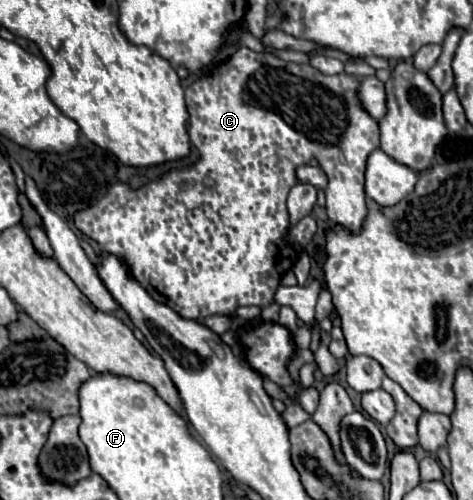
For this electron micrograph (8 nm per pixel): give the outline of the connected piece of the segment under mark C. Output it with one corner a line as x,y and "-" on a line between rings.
241,47
229,61
225,61
223,65
215,67
209,75
197,79
195,83
191,83
185,89
185,105
187,105
187,133
191,143
197,147
199,151
199,159
185,167
185,169
171,169
167,171
159,181
153,181
149,185
143,185
141,189
131,191
131,187
127,183
115,183
105,199
101,199
101,203
93,203
93,207
87,207
85,211
77,211
77,215
73,215
75,227
85,233
87,237
91,237
93,241
97,241
97,245
103,251
109,251
117,257
123,257
131,277
159,303
165,303
167,307
171,307
173,311
177,311
183,319
195,319
201,321
209,315
229,315
235,313
237,307
243,305
257,305
257,307
267,307
273,303
273,295
281,283
281,277
285,275
285,271
289,271
295,261
299,259
301,249
306,247
316,233
316,221
307,216
300,220
295,226
289,224
289,211
287,211
287,197
293,185
299,183
295,177
295,169
299,165
309,163
309,159
317,159
319,167
325,171
327,175
327,187
325,187
325,201
327,201
327,215
329,219
333,219
333,223
341,223
345,229
357,233
363,225
363,219
367,215
367,205
365,205
365,163
367,157
373,149
379,147
379,127
377,121
369,117
367,111
361,109
359,101
357,101
357,91
359,81
347,73
339,73
339,75
323,75
317,69
313,69
311,65
299,65
299,63
287,63
279,57
271,57
271,53
255,53
247,47

